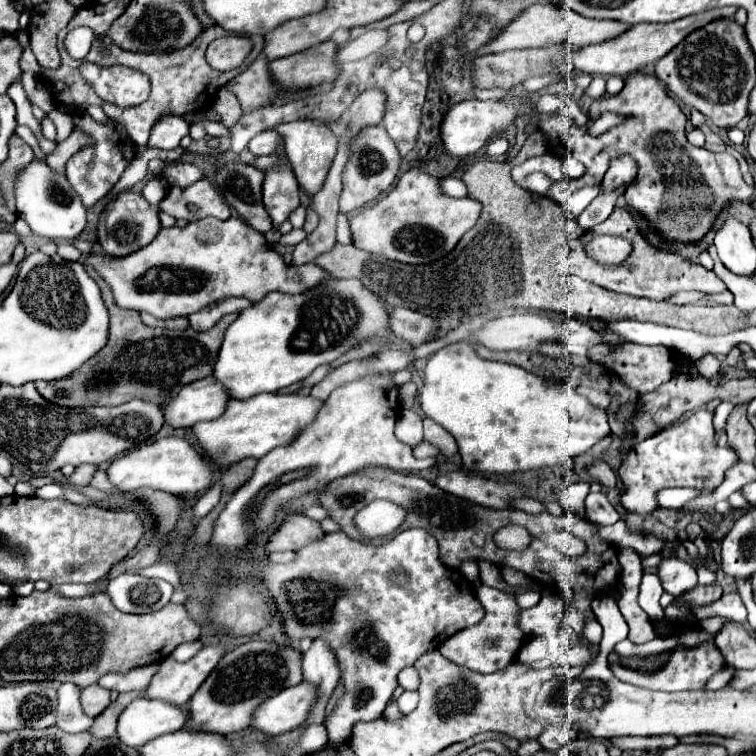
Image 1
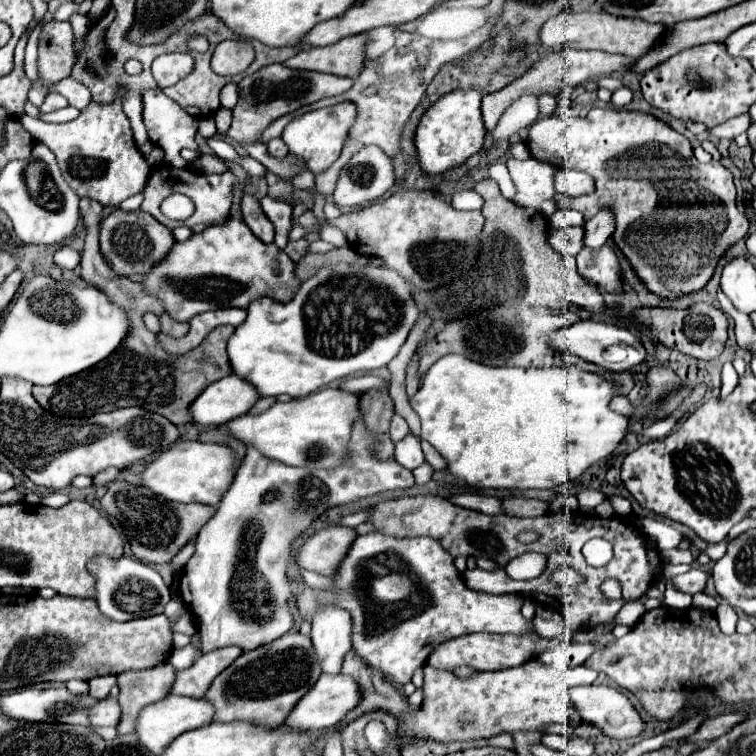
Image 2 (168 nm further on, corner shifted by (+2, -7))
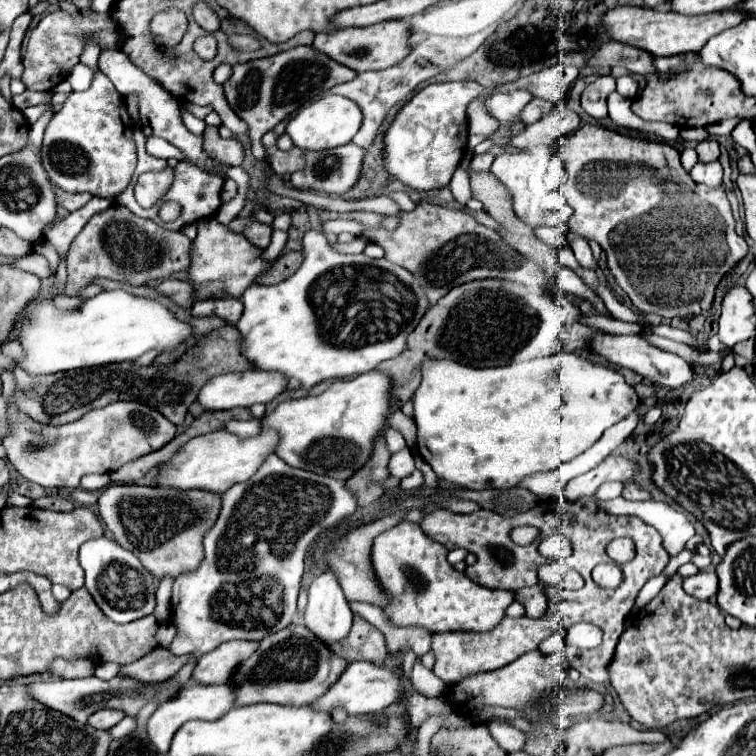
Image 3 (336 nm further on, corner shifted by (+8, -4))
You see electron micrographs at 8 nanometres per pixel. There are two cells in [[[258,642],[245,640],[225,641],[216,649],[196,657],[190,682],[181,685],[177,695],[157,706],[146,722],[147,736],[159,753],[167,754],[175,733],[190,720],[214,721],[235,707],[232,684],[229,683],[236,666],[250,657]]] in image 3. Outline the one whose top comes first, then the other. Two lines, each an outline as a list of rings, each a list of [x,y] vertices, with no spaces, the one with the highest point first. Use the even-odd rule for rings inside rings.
[[[245,640],[225,641],[216,649],[196,657],[190,683],[198,685],[220,685],[229,683],[236,666],[250,657],[258,642]]]
[[[186,683],[181,685],[177,695],[157,706],[146,722],[147,736],[159,753],[167,754],[175,733],[190,720],[214,721],[222,717],[229,709],[235,707],[231,683],[220,685],[198,685]]]

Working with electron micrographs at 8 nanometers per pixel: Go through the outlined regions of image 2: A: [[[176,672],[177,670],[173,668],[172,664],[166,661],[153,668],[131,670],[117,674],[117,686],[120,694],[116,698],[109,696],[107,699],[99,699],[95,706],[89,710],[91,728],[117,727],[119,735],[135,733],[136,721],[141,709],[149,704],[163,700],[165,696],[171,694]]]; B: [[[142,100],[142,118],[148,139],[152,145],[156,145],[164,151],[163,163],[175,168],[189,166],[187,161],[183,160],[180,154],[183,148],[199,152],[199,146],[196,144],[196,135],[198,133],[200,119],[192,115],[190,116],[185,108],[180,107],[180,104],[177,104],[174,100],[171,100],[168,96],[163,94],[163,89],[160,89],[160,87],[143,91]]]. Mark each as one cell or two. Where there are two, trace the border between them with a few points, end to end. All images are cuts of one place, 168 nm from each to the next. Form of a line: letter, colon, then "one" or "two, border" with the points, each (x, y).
A: two, border (117, 698), (120, 706), (120, 718), (116, 724), (117, 726)
B: one

